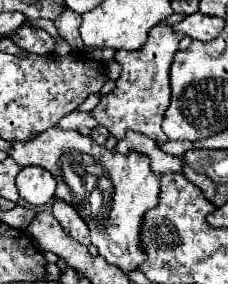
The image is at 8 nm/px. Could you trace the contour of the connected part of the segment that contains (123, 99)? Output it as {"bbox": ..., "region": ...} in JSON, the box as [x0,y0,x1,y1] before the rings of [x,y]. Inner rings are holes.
{"bbox":[91,25,183,143],"region":[[[155,25],[143,45],[143,49],[137,51],[117,51],[115,61],[121,65],[121,75],[115,81],[115,89],[101,97],[99,105],[91,111],[91,115],[97,119],[101,127],[105,127],[117,141],[123,141],[127,131],[137,131],[153,141],[165,143],[167,137],[161,131],[163,115],[169,107],[171,87],[169,87],[169,67],[173,61],[175,51],[179,49],[179,41],[183,35],[173,33],[167,25]]]}

